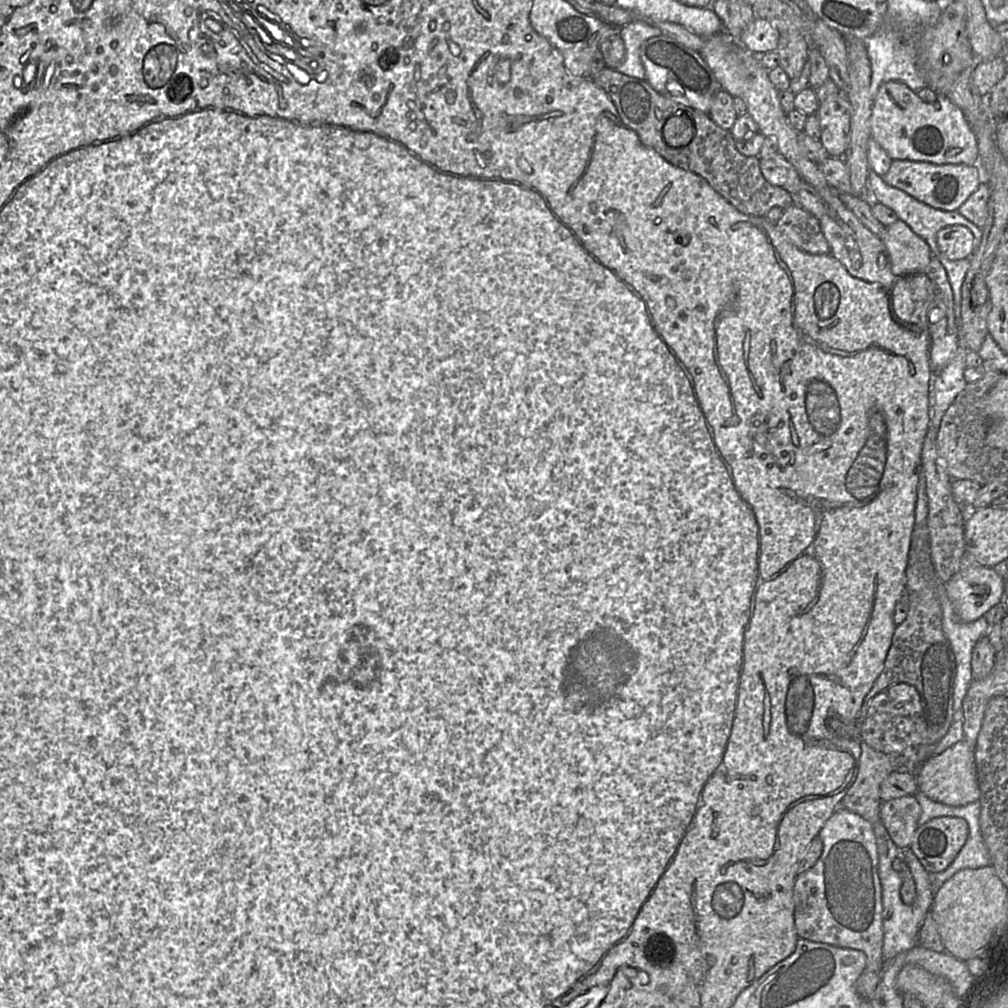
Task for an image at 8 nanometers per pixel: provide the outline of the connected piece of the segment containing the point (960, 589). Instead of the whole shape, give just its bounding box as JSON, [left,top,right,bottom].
[945,564,1006,622]

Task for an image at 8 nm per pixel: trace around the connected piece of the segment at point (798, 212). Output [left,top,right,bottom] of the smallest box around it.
[775,203,830,255]

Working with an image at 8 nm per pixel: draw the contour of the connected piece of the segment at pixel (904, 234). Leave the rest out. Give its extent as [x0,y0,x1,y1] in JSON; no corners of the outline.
[879,219,932,278]

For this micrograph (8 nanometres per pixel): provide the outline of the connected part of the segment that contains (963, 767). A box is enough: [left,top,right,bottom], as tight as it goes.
[916,739,980,806]

